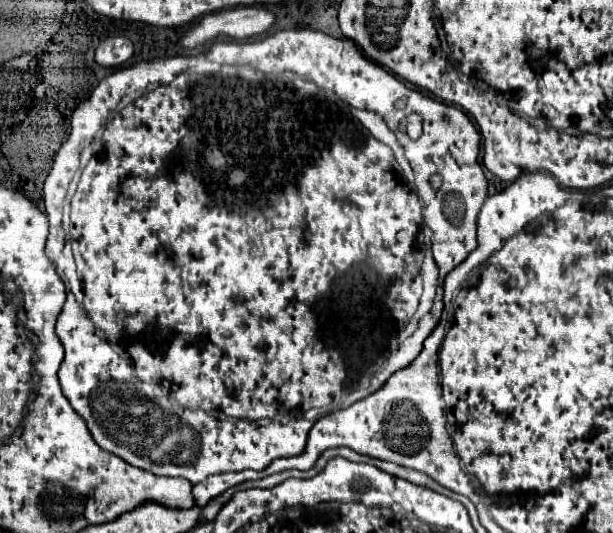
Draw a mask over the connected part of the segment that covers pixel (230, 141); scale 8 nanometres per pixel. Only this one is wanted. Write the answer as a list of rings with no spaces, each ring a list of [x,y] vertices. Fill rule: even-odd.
[[[308,28],[280,30],[264,40],[254,40],[254,42],[215,40],[207,51],[198,54],[154,58],[125,68],[130,70],[132,92],[118,102],[112,114],[110,108],[114,108],[114,104],[110,104],[110,84],[98,84],[92,90],[92,94],[76,106],[70,118],[70,126],[72,126],[70,136],[54,156],[52,170],[44,182],[44,204],[50,222],[46,254],[54,262],[56,271],[64,281],[66,291],[64,308],[56,322],[56,334],[66,350],[66,356],[58,372],[62,392],[72,404],[72,408],[84,418],[94,442],[102,450],[116,454],[128,464],[138,466],[156,476],[178,476],[190,480],[192,484],[198,484],[212,474],[238,472],[248,468],[264,470],[276,458],[300,456],[304,452],[308,432],[314,426],[314,422],[300,418],[310,408],[326,408],[330,404],[332,406],[340,404],[342,408],[346,404],[366,398],[368,394],[378,390],[390,378],[392,372],[410,364],[420,354],[422,342],[438,326],[442,314],[442,288],[438,288],[436,292],[432,310],[420,318],[416,332],[410,338],[406,338],[398,346],[398,350],[384,360],[384,364],[374,364],[372,374],[368,370],[354,370],[354,368],[362,368],[354,364],[366,364],[364,368],[368,368],[376,356],[384,354],[386,346],[398,338],[398,332],[408,324],[408,320],[414,316],[418,308],[422,296],[422,274],[420,274],[422,244],[418,240],[422,215],[423,222],[434,232],[432,252],[440,268],[440,280],[444,280],[444,276],[452,268],[456,268],[462,260],[466,260],[466,256],[478,246],[476,218],[488,194],[488,182],[484,178],[482,166],[478,164],[480,134],[460,108],[438,102],[430,96],[422,96],[422,92],[408,88],[394,74],[368,60],[352,40],[332,38],[326,36],[324,32]],[[410,114],[418,114],[422,118],[422,134],[416,140],[412,140],[406,132]],[[206,128],[214,128],[214,134],[200,136],[198,132]],[[206,190],[220,190],[220,196],[224,194],[224,200],[218,202],[216,198],[218,192],[206,192]],[[284,412],[294,414],[296,420],[288,424],[280,424],[280,422],[270,422],[268,426],[256,424],[256,420],[260,418],[274,418]]]

